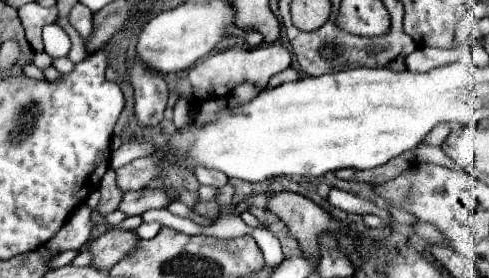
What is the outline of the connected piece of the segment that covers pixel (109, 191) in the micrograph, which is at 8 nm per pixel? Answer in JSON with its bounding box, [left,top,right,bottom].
[95,170,123,216]

